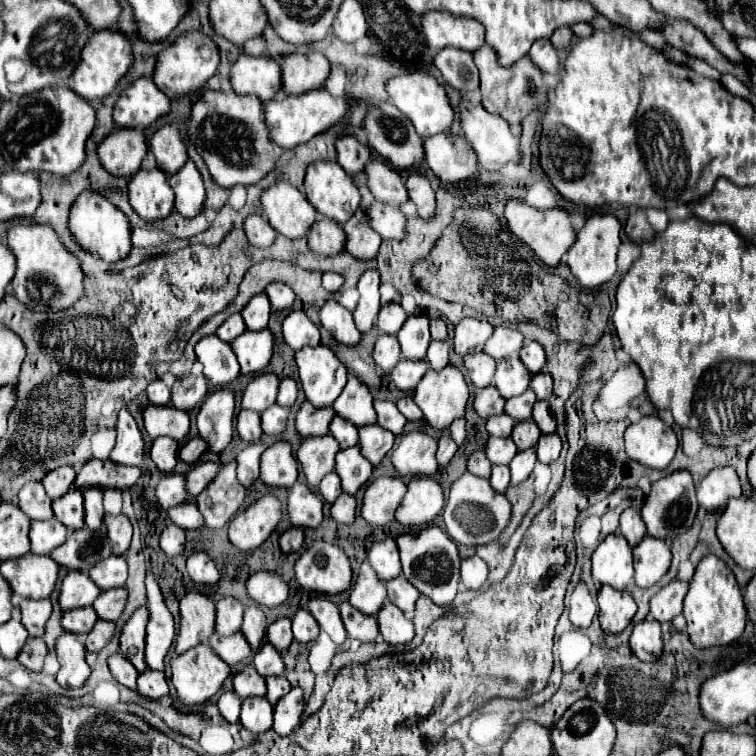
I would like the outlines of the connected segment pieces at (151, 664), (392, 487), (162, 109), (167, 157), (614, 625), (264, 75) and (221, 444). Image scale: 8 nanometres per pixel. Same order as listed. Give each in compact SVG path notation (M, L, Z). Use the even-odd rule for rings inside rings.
M146 574L146 596L148 596L148 610L150 620L146 626L146 650L144 662L150 670L164 670L164 656L168 654L172 640L174 640L174 618L164 604L164 596L160 586L156 584L154 576Z
M380 476L368 484L362 500L362 518L372 526L388 526L394 522L394 510L406 494L406 484L400 478Z
M152 78L134 80L114 104L114 124L118 128L144 130L156 118L170 112L170 98L162 94Z
M164 126L156 130L148 140L148 148L156 158L156 166L166 174L178 172L188 160L186 146L176 126Z
M602 586L598 592L598 606L600 606L600 628L606 634L620 634L636 614L634 598L628 592L614 590L610 586Z
M242 54L230 66L230 82L234 92L240 96L254 94L260 100L270 100L282 86L280 64L272 58Z
M230 390L212 392L200 406L196 426L208 450L220 454L234 432L234 394Z

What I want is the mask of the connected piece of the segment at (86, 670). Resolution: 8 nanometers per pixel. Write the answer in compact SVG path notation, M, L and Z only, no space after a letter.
M62 634L56 642L56 658L60 662L60 670L56 674L56 682L62 688L80 688L90 676L90 666L84 660L86 648L76 634Z

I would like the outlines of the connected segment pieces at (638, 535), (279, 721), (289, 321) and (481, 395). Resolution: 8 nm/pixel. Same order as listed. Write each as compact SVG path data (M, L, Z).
M626 508L620 516L620 534L634 548L646 534L646 526L642 526L640 512L636 508Z
M292 688L274 706L274 724L272 724L272 730L276 734L280 734L280 736L288 736L300 724L302 712L304 712L302 690Z
M290 312L282 322L284 342L296 352L304 346L320 344L320 330L304 312Z
M494 386L476 390L474 394L474 410L480 418L488 420L490 416L498 416L504 412L504 398L498 394L498 390Z

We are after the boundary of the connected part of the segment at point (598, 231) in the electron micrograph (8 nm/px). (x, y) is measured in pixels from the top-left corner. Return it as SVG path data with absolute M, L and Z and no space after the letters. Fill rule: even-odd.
M596 214L588 218L584 228L578 232L576 242L568 250L568 266L582 288L598 288L606 284L616 274L616 252L620 246L620 222L616 216L610 214Z

